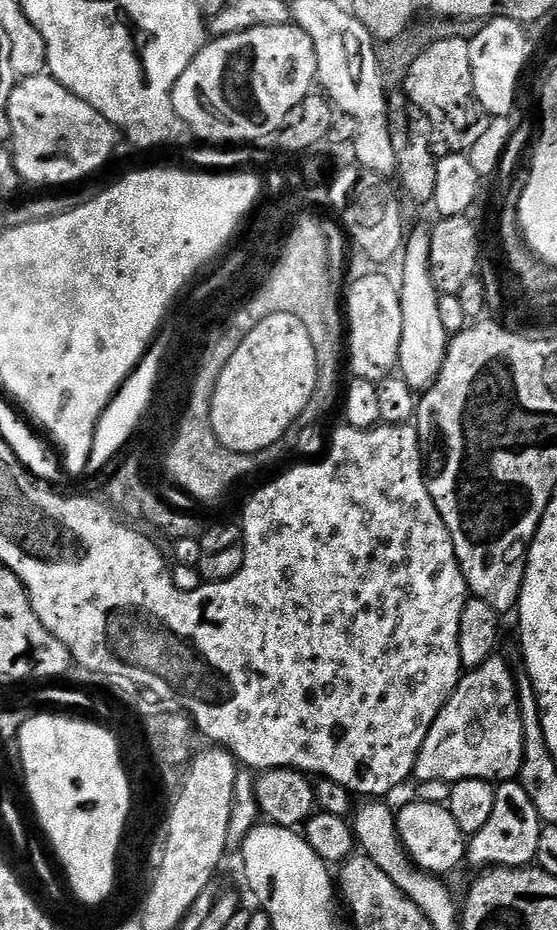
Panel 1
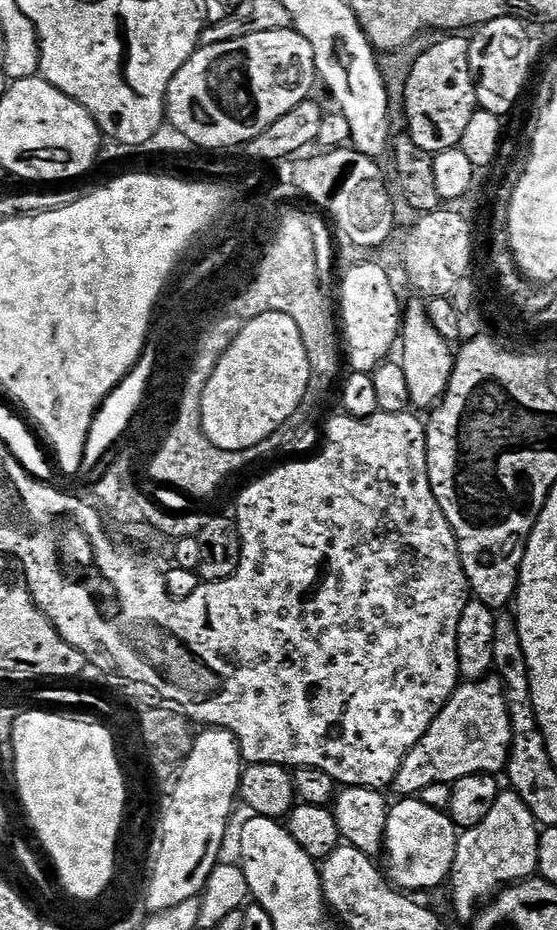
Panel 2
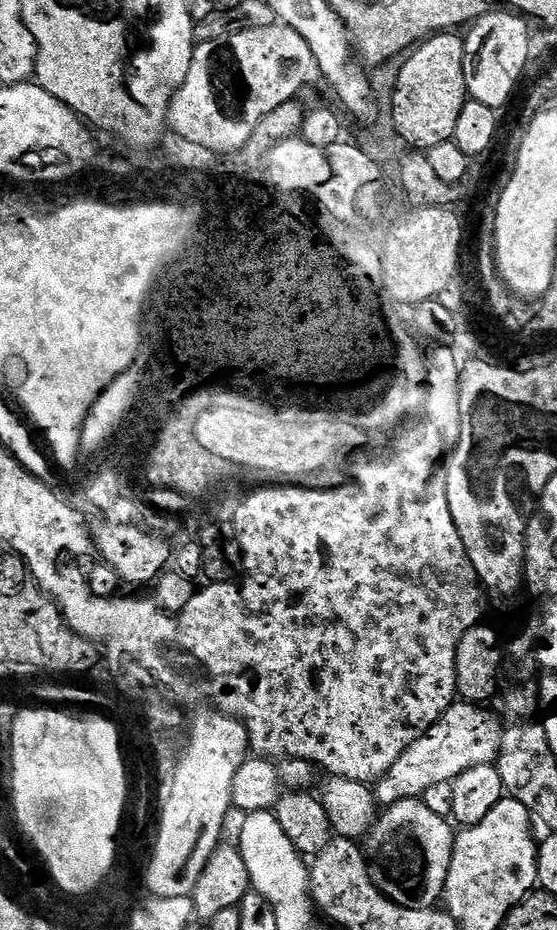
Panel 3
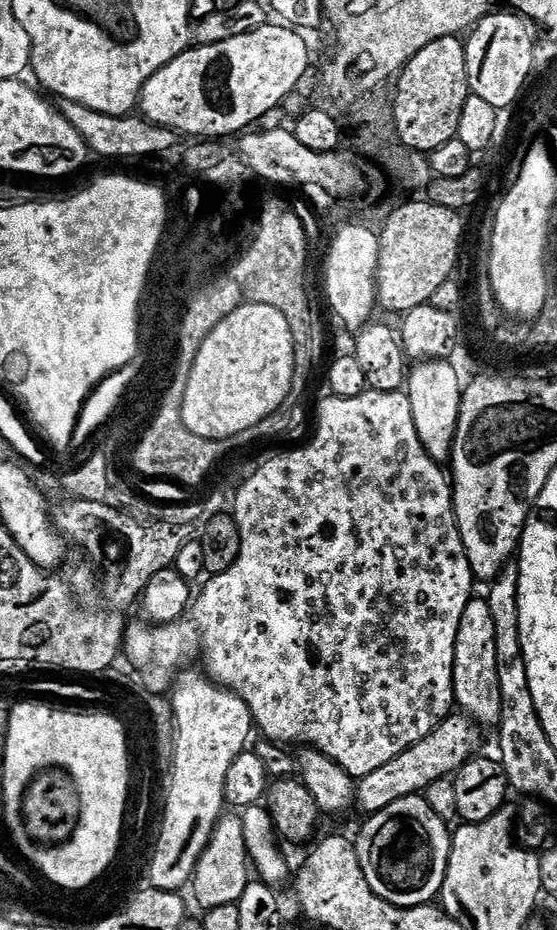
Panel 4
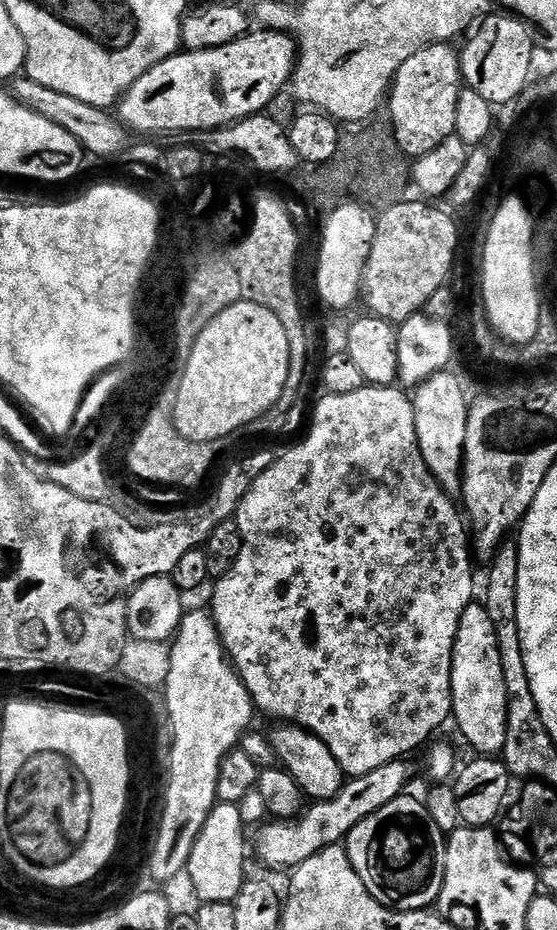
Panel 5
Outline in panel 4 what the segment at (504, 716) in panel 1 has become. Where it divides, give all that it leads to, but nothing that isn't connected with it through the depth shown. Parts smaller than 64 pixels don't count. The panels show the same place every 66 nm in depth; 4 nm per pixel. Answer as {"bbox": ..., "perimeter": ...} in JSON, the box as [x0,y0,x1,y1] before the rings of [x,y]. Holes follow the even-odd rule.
{"bbox":[356,714,481,814],"perimeter":[[[452,714],[440,721],[439,726],[422,742],[410,746],[398,758],[378,766],[374,774],[359,777],[356,786],[356,804],[364,814],[386,810],[394,802],[407,796],[423,793],[434,782],[451,777],[477,755],[481,729],[463,714]]]}

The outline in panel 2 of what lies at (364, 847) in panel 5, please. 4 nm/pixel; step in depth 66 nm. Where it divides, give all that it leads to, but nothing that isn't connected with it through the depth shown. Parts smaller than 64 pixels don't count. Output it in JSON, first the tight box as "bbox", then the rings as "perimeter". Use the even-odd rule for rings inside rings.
{"bbox":[384,798,458,894],"perimeter":[[[400,798],[389,807],[386,834],[384,835],[384,852],[388,856],[387,875],[397,889],[408,894],[420,894],[427,888],[436,888],[447,881],[452,874],[454,858],[456,857],[456,841],[458,829],[448,812],[434,810],[434,806],[426,806],[419,798]]]}

